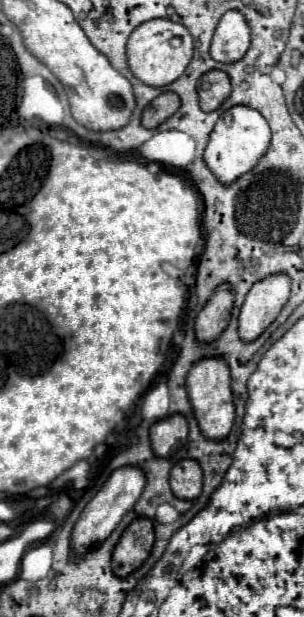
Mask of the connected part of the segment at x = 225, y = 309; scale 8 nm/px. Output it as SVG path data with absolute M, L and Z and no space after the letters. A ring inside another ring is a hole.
M219 286L215 290L213 298L197 314L197 320L195 320L197 340L205 342L205 344L217 340L229 324L231 308L233 308L233 288L231 286Z

